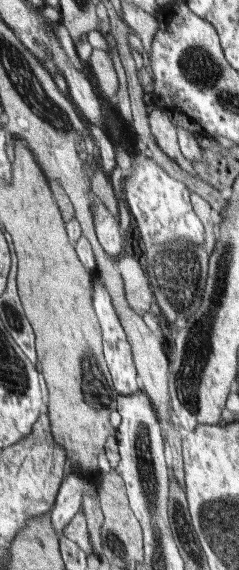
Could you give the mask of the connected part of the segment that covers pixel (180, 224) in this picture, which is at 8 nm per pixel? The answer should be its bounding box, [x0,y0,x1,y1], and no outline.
[123,153,205,249]

